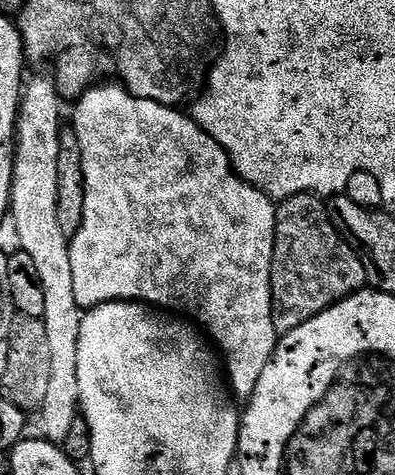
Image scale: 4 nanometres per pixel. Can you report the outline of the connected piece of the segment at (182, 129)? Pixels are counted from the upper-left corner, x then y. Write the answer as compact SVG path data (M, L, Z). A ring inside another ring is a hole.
M116 83L117 85L98 84L80 93L75 101L77 104L72 112L72 128L70 128L71 135L76 138L78 165L82 170L85 188L82 224L78 227L78 232L68 241L70 278L74 278L76 306L81 310L87 310L103 304L112 304L115 300L127 300L146 304L157 310L167 310L169 313L179 314L195 322L203 329L207 339L215 345L218 352L218 347L220 347L219 355L222 357L222 368L226 373L226 384L231 395L235 399L237 396L241 402L247 401L254 394L254 386L258 386L258 378L262 378L262 370L266 370L270 358L275 354L278 339L272 321L272 255L274 254L277 205L271 196L259 192L254 185L246 183L241 176L236 175L232 160L229 159L225 148L218 142L214 142L214 138L210 138L206 130L197 126L191 115L184 113L183 116L180 113L181 109L176 106L159 104L153 100L133 96L119 83Z

